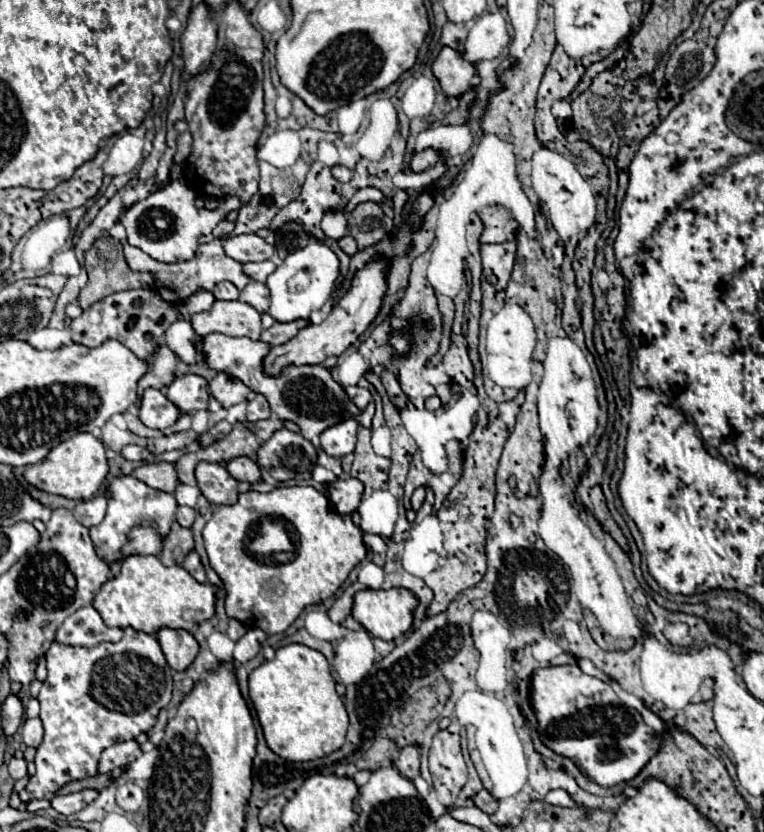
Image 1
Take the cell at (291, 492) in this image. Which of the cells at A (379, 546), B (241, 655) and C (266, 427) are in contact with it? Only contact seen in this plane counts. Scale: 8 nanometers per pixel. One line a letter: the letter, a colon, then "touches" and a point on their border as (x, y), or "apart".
A: touches (363, 540)
B: touches (260, 629)
C: apart

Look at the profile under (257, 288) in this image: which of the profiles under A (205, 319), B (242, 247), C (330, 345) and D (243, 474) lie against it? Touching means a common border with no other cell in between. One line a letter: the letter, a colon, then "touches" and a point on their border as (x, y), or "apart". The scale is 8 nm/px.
A: touches (250, 305)
B: apart
C: apart
D: apart

